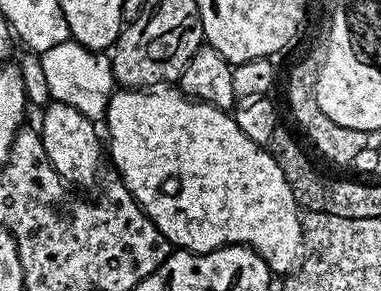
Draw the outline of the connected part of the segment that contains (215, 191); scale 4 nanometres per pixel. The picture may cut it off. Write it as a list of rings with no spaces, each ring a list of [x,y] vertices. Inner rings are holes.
[[[153,86],[147,90],[116,90],[112,93],[112,101],[108,104],[106,117],[106,148],[112,151],[112,160],[120,171],[123,187],[140,203],[140,209],[152,219],[154,226],[162,230],[169,245],[185,252],[213,252],[216,248],[225,248],[227,244],[244,244],[261,256],[268,267],[276,274],[287,274],[299,265],[306,251],[304,243],[304,225],[302,223],[302,209],[297,204],[294,194],[290,190],[290,182],[286,182],[286,174],[278,166],[267,147],[255,144],[238,126],[235,115],[229,114],[225,109],[216,108],[212,104],[202,104],[188,99],[179,87]]]

